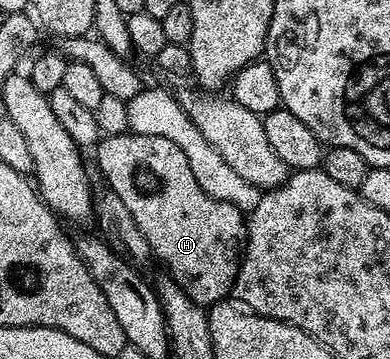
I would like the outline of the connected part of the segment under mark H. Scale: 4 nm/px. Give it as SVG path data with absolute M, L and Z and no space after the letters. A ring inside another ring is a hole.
M128 131L116 137L103 137L94 153L107 180L106 188L129 207L129 215L133 215L133 223L141 227L141 235L145 235L154 260L167 268L164 269L166 276L179 284L199 306L210 307L224 300L234 290L235 277L239 274L241 250L245 245L244 210L201 191L197 179L193 179L193 167L189 167L189 159L185 159L185 151L181 151L177 143L169 143L169 139Z

